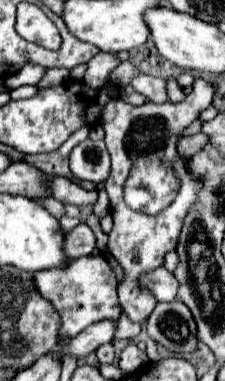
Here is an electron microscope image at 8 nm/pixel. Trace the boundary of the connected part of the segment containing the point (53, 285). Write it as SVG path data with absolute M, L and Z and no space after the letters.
M84 256L70 262L66 270L42 270L34 274L36 288L40 290L40 296L52 302L56 312L60 314L60 330L58 340L66 336L80 334L84 328L88 328L94 322L102 320L120 320L120 306L116 296L116 274L114 268L108 264L104 256Z

